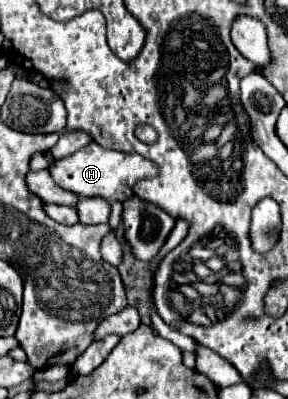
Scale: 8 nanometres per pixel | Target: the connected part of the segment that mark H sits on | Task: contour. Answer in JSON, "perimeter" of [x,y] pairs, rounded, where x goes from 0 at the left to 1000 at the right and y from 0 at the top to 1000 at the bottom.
{"perimeter":[[[306,358],[299,373],[278,373],[271,383],[188,404],[174,414],[174,439],[181,449],[222,469],[243,474],[257,484],[271,484],[278,494],[354,494],[368,504],[438,504],[438,494],[458,494],[465,479],[458,469],[486,454],[486,449],[528,449],[542,444],[549,414],[479,383],[417,383],[417,378],[389,378],[389,373],[361,373],[333,358]]]}

